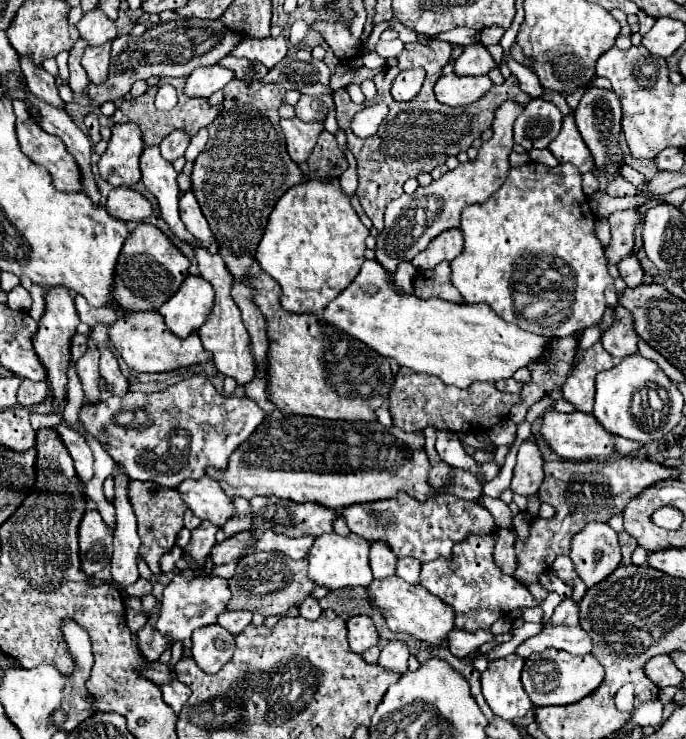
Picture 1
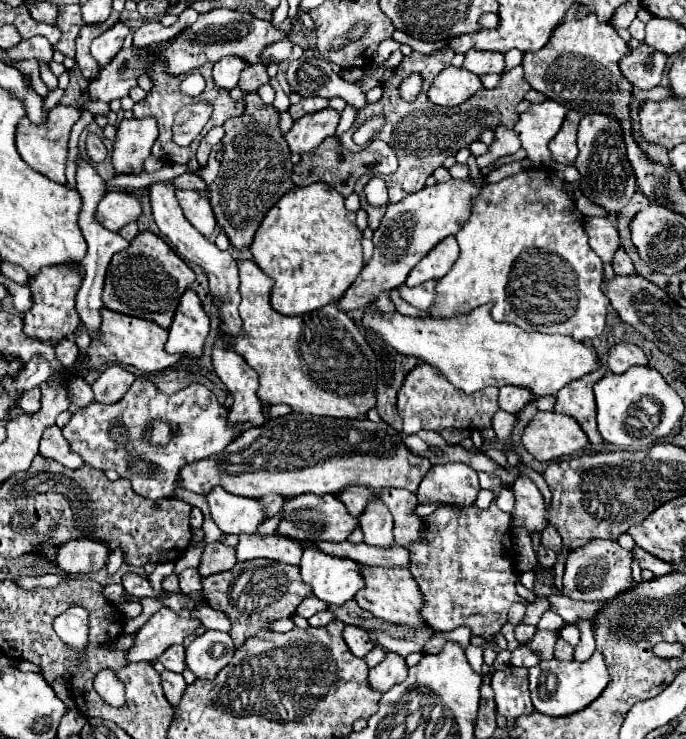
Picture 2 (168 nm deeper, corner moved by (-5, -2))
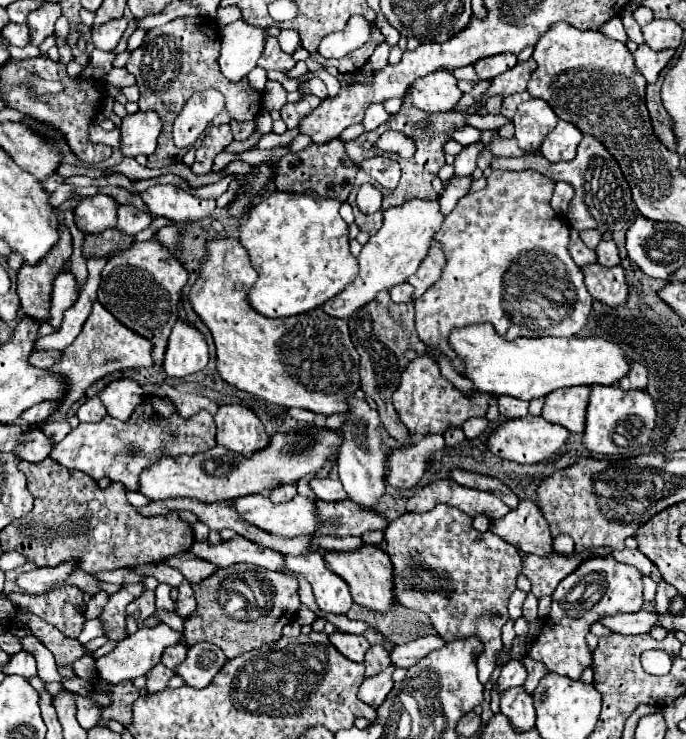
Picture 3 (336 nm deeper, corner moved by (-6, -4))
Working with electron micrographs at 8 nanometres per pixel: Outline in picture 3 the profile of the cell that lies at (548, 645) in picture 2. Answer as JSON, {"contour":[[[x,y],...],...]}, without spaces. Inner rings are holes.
{"contour":[[[525,657],[523,663],[525,663],[527,671],[529,671],[529,677],[527,677],[527,681],[525,681],[525,689],[531,693],[533,687],[537,687],[539,679],[547,673],[547,667],[545,667],[541,661],[533,661],[531,657]]]}

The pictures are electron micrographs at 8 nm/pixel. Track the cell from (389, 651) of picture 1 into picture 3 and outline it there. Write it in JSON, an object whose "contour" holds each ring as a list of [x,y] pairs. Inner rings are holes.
{"contour":[[[389,665],[385,671],[381,671],[373,677],[367,677],[363,681],[363,685],[359,687],[359,699],[371,707],[379,707],[385,701],[387,693],[393,689],[393,677],[391,677],[393,671],[395,671],[395,667]]]}

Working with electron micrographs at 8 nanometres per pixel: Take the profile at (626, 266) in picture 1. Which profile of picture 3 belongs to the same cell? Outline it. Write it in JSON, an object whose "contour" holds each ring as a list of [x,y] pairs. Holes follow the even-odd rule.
{"contour":[[[603,239],[599,245],[597,245],[597,257],[599,257],[599,263],[603,267],[615,267],[615,265],[621,265],[621,257],[619,257],[619,249],[615,245],[613,239]]]}

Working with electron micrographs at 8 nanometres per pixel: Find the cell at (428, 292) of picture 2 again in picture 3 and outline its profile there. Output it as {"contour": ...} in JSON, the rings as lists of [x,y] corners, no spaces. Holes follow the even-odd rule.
{"contour":[[[401,283],[401,285],[393,287],[393,289],[389,291],[389,295],[391,295],[391,299],[393,299],[395,303],[413,301],[413,287],[411,287],[409,283]]]}

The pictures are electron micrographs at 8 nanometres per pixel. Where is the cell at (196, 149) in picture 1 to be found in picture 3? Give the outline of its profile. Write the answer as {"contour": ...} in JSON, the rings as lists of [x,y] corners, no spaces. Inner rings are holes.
{"contour":[[[217,125],[217,127],[211,127],[207,131],[207,135],[203,137],[201,141],[201,147],[197,149],[197,159],[191,167],[191,171],[195,175],[205,175],[211,171],[211,165],[213,165],[213,159],[217,153],[221,153],[229,143],[233,141],[233,135],[231,135],[231,127],[229,125]]]}

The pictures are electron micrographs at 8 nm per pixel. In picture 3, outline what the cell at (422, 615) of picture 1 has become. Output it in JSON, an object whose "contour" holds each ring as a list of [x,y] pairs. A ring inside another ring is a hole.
{"contour":[[[361,547],[357,551],[349,553],[329,553],[325,555],[325,561],[329,569],[333,569],[339,577],[343,577],[351,589],[353,601],[361,607],[367,607],[371,611],[387,613],[395,607],[399,607],[395,599],[395,583],[393,583],[393,563],[385,551],[379,551],[375,547]]]}

